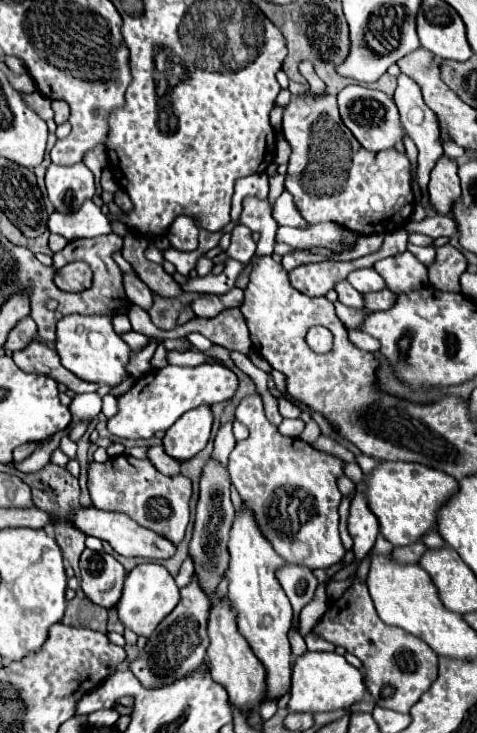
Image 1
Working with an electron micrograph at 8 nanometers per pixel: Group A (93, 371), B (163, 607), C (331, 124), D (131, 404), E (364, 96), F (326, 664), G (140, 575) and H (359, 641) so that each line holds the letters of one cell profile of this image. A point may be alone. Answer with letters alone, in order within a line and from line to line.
A
B G
C
D
E
F
H

